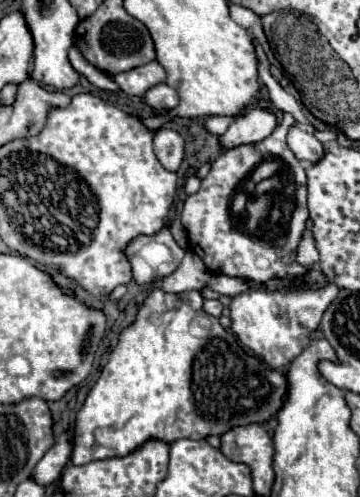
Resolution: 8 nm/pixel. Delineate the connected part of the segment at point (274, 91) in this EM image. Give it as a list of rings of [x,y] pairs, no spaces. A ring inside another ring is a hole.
[[[259,65],[259,73],[261,73],[261,81],[265,83],[265,87],[269,89],[269,97],[273,101],[273,105],[285,113],[291,113],[295,117],[297,123],[303,123],[303,125],[309,125],[307,117],[303,115],[303,109],[301,105],[297,103],[297,99],[293,95],[289,95],[261,65]]]

